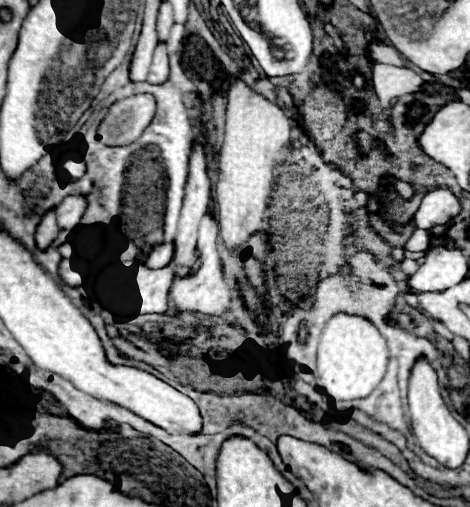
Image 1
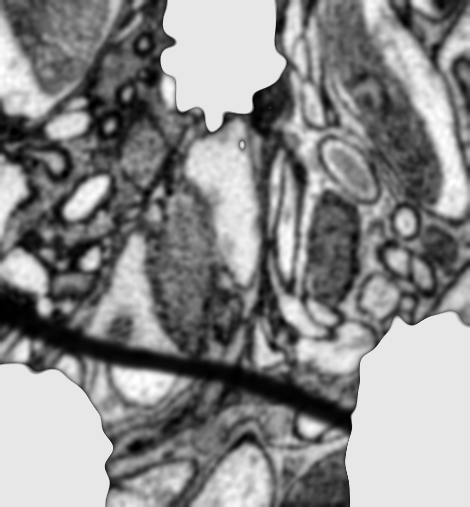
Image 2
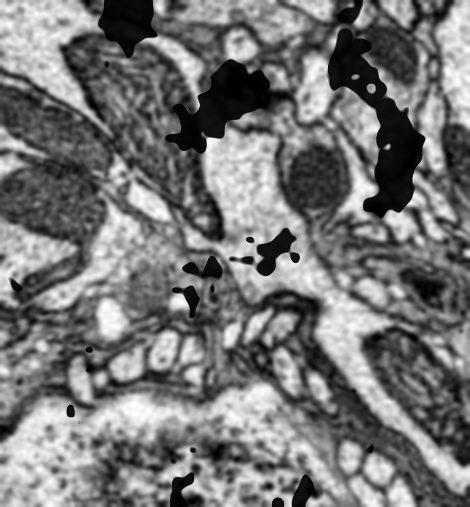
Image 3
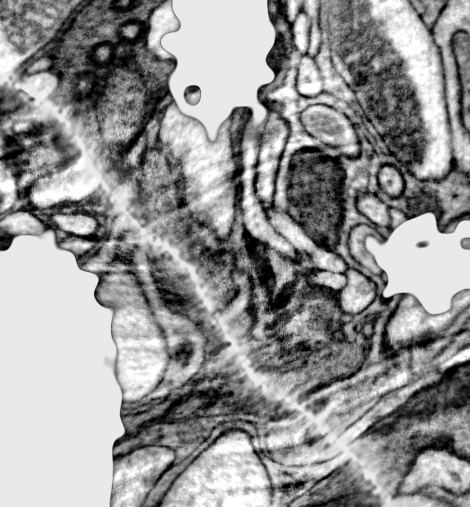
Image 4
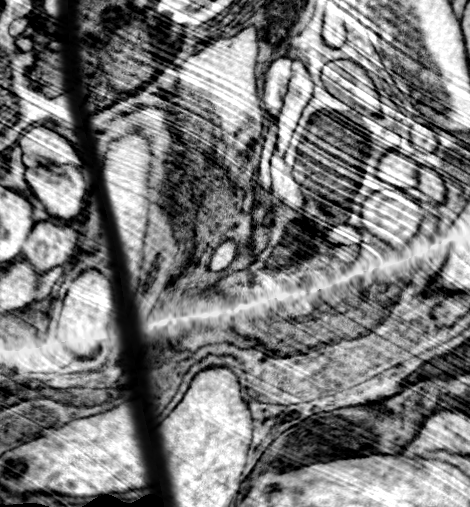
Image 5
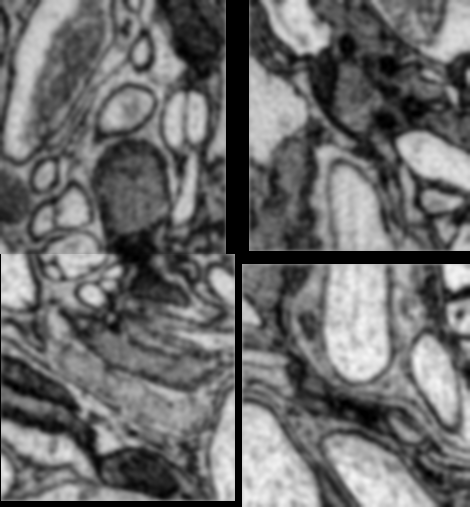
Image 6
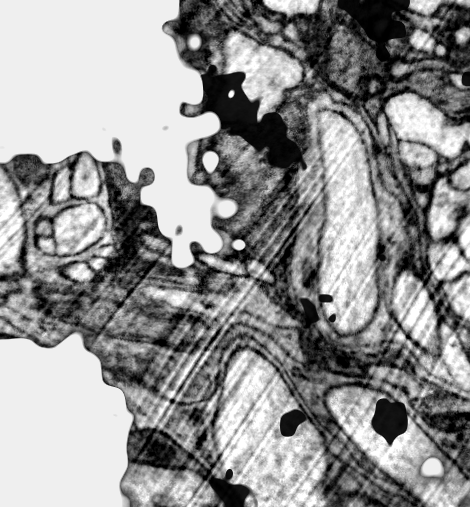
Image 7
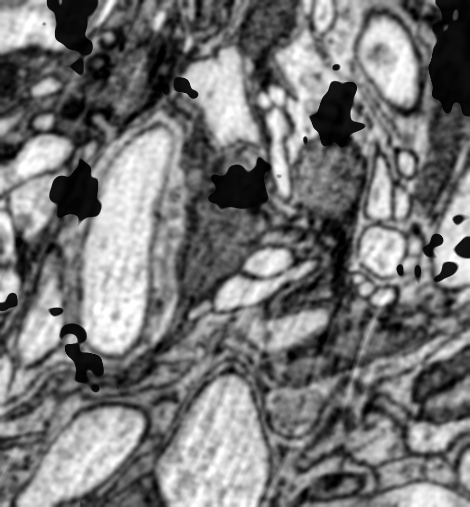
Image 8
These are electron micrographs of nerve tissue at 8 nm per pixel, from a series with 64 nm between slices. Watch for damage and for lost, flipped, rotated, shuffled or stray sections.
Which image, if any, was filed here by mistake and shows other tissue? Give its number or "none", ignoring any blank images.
3

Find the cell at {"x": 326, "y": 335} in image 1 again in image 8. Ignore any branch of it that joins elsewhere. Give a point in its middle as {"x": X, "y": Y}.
{"x": 116, "y": 258}

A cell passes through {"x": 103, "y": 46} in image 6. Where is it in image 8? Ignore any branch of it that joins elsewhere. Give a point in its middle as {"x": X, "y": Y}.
{"x": 386, "y": 52}

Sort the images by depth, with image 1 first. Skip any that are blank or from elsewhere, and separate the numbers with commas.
1, 2, 4, 5, 6, 7, 8

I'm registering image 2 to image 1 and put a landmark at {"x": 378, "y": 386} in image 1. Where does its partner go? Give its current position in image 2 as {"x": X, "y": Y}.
{"x": 112, "y": 399}

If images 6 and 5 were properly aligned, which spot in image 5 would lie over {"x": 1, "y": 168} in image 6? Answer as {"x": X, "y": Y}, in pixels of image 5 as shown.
{"x": 469, "y": 130}

